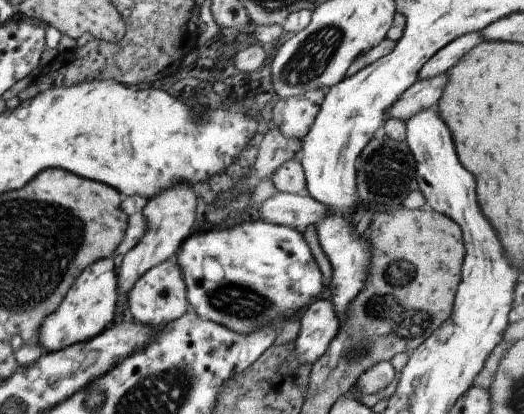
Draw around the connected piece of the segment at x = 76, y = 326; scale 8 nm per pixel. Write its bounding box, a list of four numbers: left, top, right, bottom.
[39,258,117,351]

